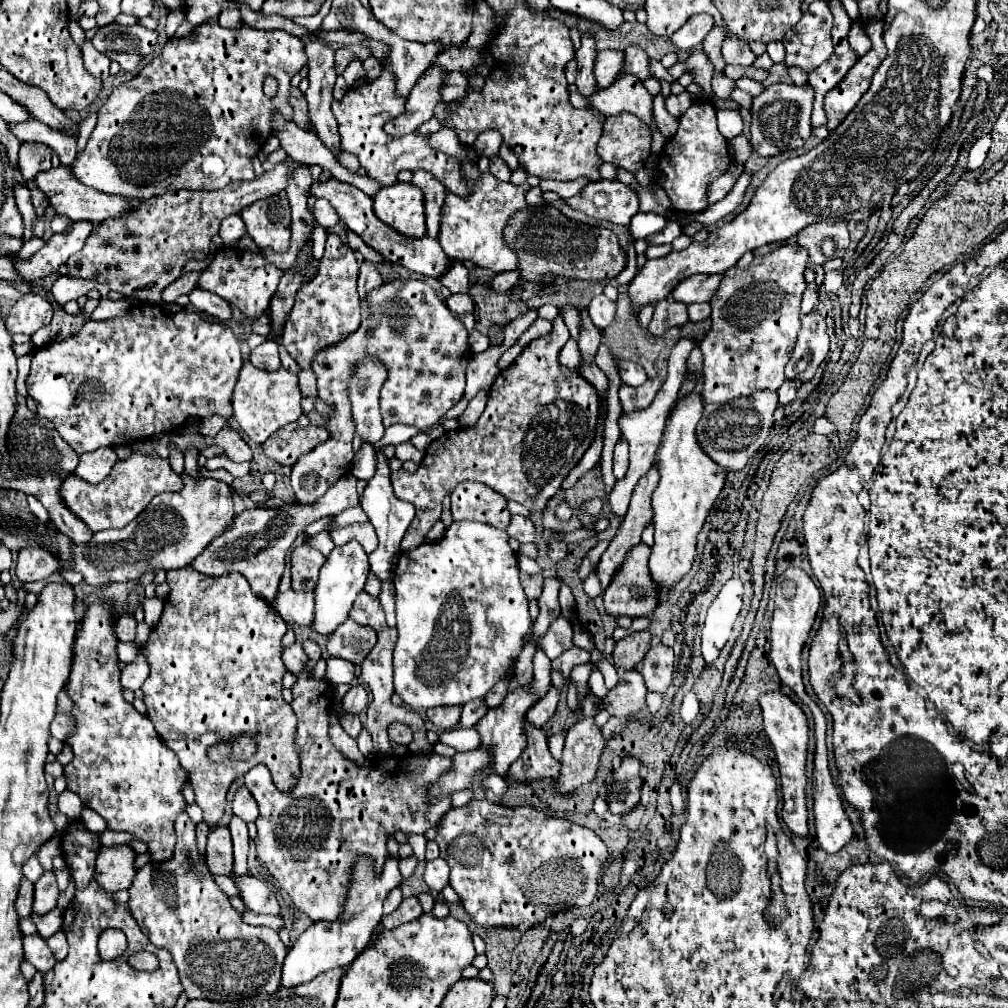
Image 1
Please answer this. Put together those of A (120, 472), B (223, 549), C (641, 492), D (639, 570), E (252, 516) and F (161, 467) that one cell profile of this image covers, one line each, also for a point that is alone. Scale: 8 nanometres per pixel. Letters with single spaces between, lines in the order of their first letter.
A F
B E
C
D

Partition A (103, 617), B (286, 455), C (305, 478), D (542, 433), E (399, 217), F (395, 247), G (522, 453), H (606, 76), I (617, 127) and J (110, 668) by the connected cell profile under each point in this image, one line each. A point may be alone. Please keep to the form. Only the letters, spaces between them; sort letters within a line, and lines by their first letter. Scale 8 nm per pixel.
A J
B
C
D G
E
F
H
I

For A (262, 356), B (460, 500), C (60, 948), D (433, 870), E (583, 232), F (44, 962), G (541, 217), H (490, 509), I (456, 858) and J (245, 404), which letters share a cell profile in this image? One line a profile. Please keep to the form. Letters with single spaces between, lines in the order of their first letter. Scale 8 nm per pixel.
A
B H
C
D
E G
F
I
J

